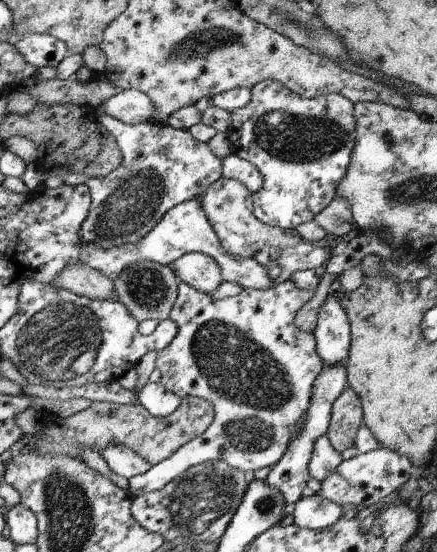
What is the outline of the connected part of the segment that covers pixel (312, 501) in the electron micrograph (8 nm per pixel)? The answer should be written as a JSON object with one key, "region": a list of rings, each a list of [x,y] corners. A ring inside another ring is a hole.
{"region":[[[307,492],[295,502],[293,511],[294,526],[304,529],[321,530],[333,526],[343,516],[341,505],[316,493]]]}

